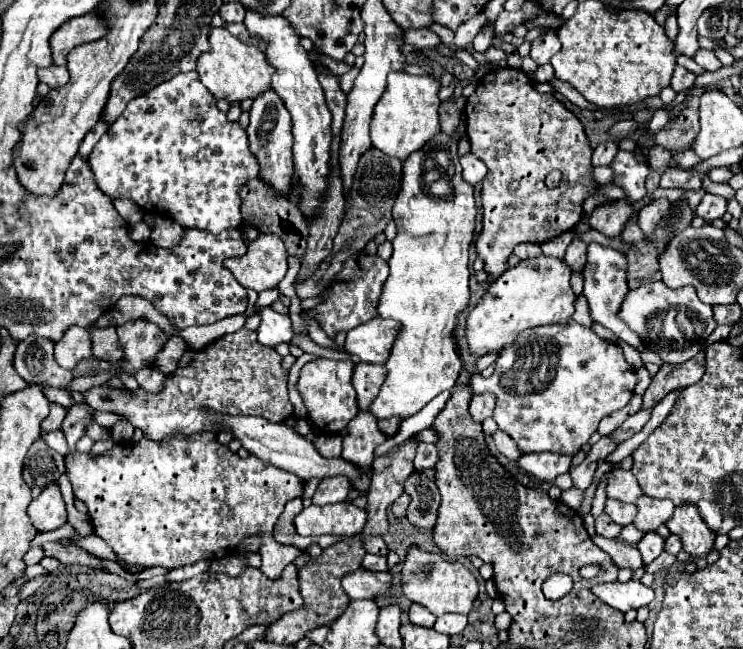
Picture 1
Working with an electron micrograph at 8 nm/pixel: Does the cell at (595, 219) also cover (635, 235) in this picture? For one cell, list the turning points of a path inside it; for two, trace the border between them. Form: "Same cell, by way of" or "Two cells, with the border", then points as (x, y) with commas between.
Two cells, with the border (620, 237), (628, 221), (631, 220), (631, 218), (633, 217)

